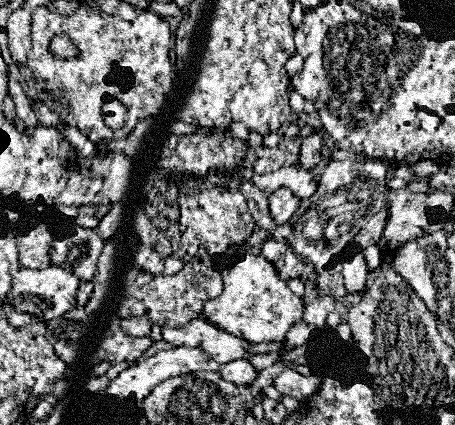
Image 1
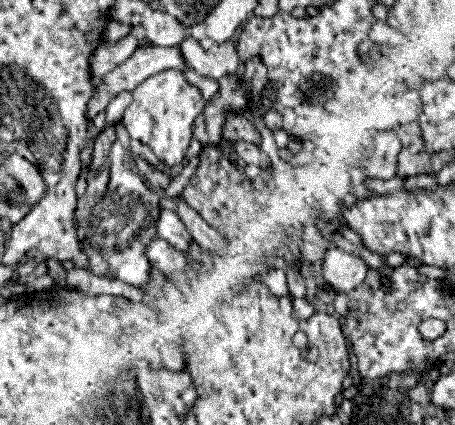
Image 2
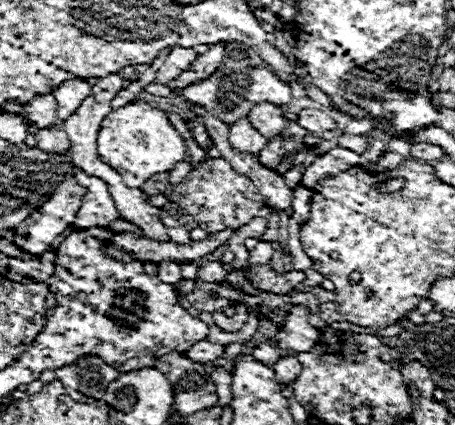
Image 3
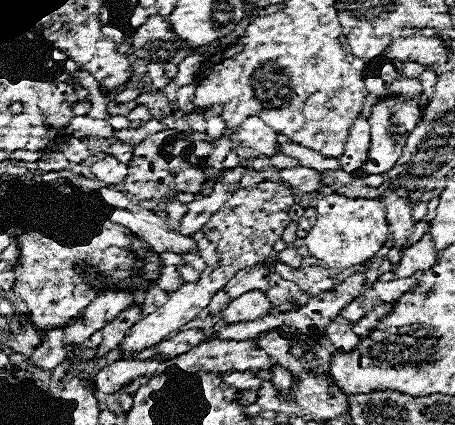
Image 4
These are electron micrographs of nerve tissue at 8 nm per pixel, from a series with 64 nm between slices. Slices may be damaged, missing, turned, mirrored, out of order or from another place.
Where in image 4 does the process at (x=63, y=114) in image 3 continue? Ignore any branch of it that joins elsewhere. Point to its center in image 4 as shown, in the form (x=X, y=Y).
(x=421, y=254)

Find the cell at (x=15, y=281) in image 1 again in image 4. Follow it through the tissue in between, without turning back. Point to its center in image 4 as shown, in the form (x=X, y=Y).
(x=203, y=14)

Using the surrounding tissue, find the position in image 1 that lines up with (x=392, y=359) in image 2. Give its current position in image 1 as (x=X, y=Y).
(x=125, y=29)

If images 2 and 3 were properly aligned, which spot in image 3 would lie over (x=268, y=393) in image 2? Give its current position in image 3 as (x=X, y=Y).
(x=398, y=238)

